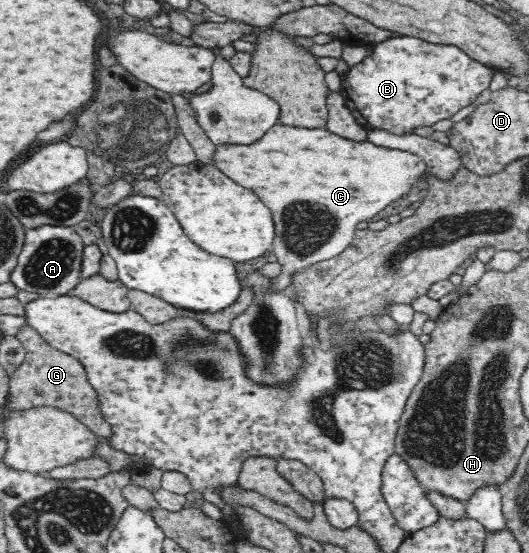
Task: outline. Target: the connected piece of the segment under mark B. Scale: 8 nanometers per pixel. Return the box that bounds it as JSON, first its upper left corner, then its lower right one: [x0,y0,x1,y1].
[340,34,499,134]

